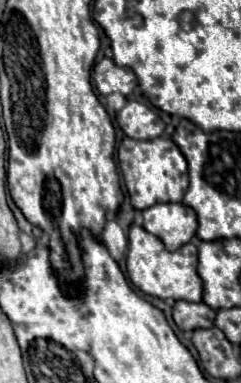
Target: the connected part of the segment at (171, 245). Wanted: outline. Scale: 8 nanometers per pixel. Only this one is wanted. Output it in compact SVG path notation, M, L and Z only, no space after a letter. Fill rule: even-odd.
M153 204L143 210L143 228L173 252L191 242L197 232L197 214L183 204Z

